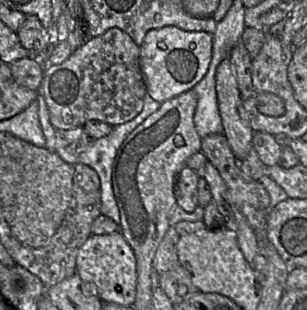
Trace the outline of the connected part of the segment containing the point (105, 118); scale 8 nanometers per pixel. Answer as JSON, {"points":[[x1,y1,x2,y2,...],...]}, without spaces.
{"points":[[114,27,100,36,90,37,63,63,46,67,37,93,45,98,53,127,74,129,89,120,114,127,136,117,147,93,139,58,140,46]]}

